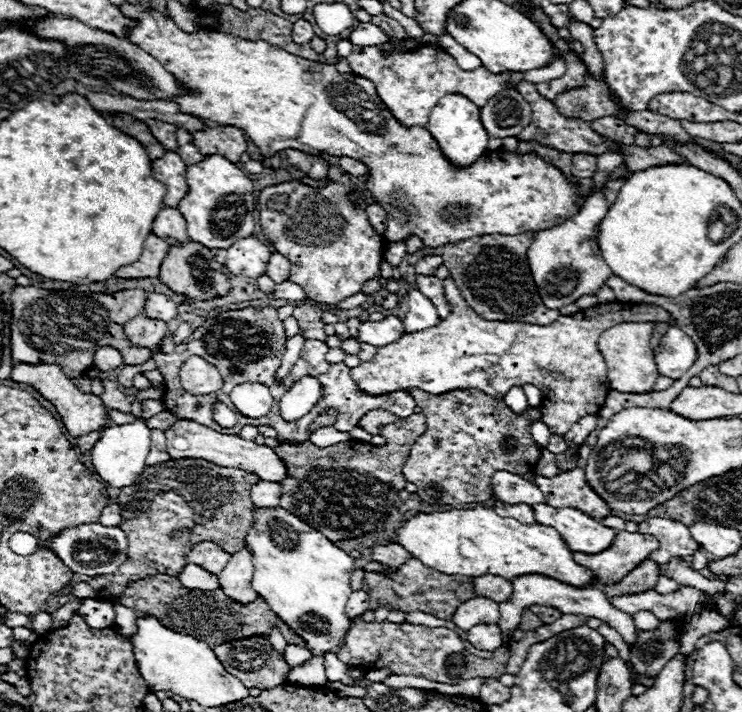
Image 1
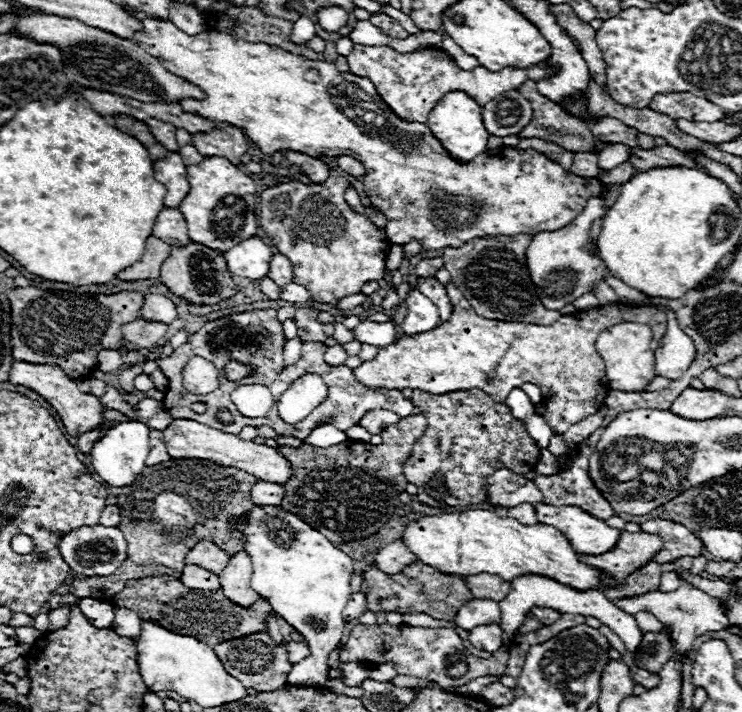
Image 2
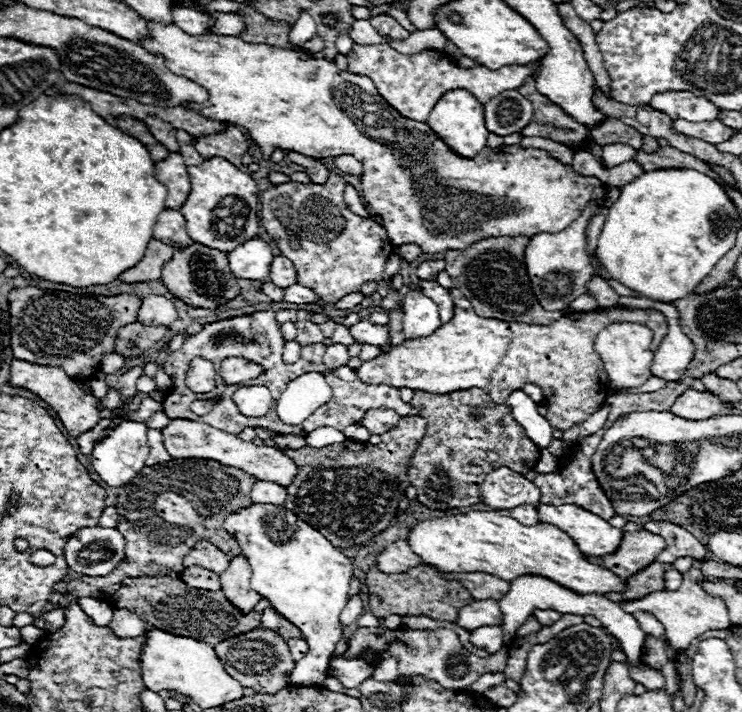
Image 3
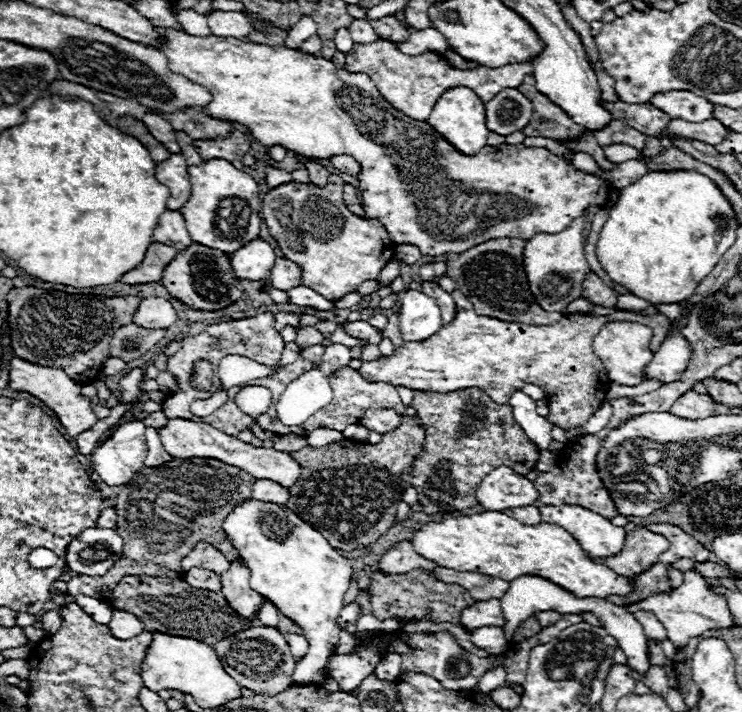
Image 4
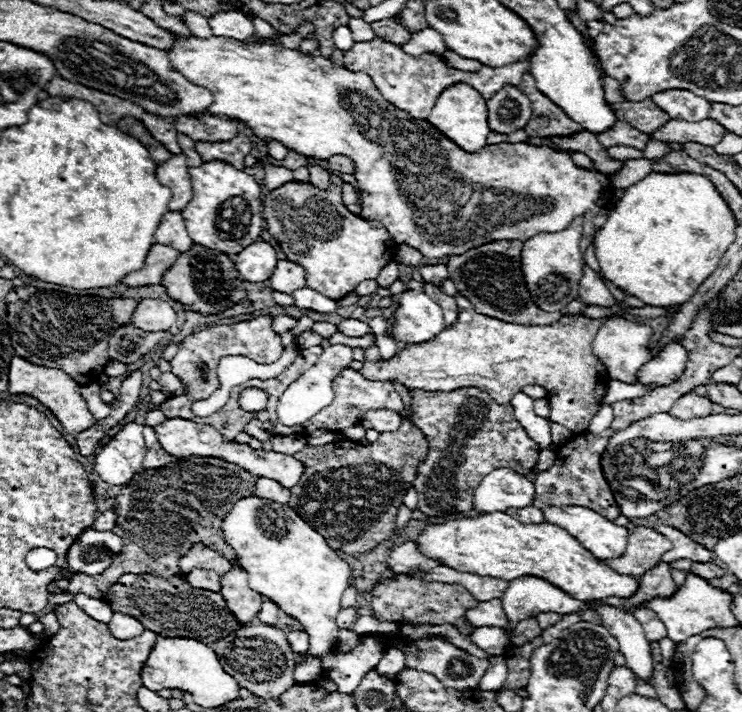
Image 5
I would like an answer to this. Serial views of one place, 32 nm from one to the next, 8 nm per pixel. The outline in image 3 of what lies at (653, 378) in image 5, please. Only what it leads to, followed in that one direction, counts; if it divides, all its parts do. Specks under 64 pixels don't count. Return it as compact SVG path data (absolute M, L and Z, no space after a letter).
M621 296L617 305L637 309L656 308L658 312L666 314L666 318L668 318L668 334L662 340L660 348L654 352L654 362L652 362L650 374L656 376L656 378L664 378L668 382L678 380L686 372L686 368L688 368L688 364L690 364L690 360L694 356L692 342L686 338L686 334L678 326L678 316L680 316L678 308L670 306L670 304L654 302L647 298L626 296Z

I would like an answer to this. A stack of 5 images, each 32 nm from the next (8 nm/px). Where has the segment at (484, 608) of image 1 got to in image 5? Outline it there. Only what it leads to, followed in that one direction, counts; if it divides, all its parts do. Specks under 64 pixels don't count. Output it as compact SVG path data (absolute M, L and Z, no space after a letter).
M498 598L488 600L488 602L480 602L480 606L472 608L466 612L466 618L470 624L478 626L498 626L498 628L506 628L510 624L510 620L506 618L504 610L502 610L502 602Z

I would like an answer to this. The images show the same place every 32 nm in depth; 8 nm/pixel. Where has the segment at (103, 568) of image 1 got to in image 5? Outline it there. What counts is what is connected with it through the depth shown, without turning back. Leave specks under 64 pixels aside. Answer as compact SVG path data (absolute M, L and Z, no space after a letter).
M86 530L68 550L68 566L74 572L102 574L120 554L122 540L112 532Z

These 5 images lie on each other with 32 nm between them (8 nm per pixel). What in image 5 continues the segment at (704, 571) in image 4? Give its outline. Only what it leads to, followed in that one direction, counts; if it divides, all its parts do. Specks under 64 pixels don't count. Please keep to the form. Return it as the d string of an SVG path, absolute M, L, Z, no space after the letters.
M708 562L708 564L692 564L690 572L698 574L700 578L706 578L706 580L712 580L712 578L718 578L718 576L724 574L724 570L720 566L716 566L716 564L712 564L712 562Z

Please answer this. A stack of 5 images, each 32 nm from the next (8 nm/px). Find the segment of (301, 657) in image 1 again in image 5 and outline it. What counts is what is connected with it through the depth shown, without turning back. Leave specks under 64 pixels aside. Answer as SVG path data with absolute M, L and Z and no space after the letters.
M304 630L288 632L286 636L288 636L288 642L290 642L294 654L296 654L296 652L304 652L304 650L308 650L308 646L310 646L310 638L308 638L308 634L306 634Z

